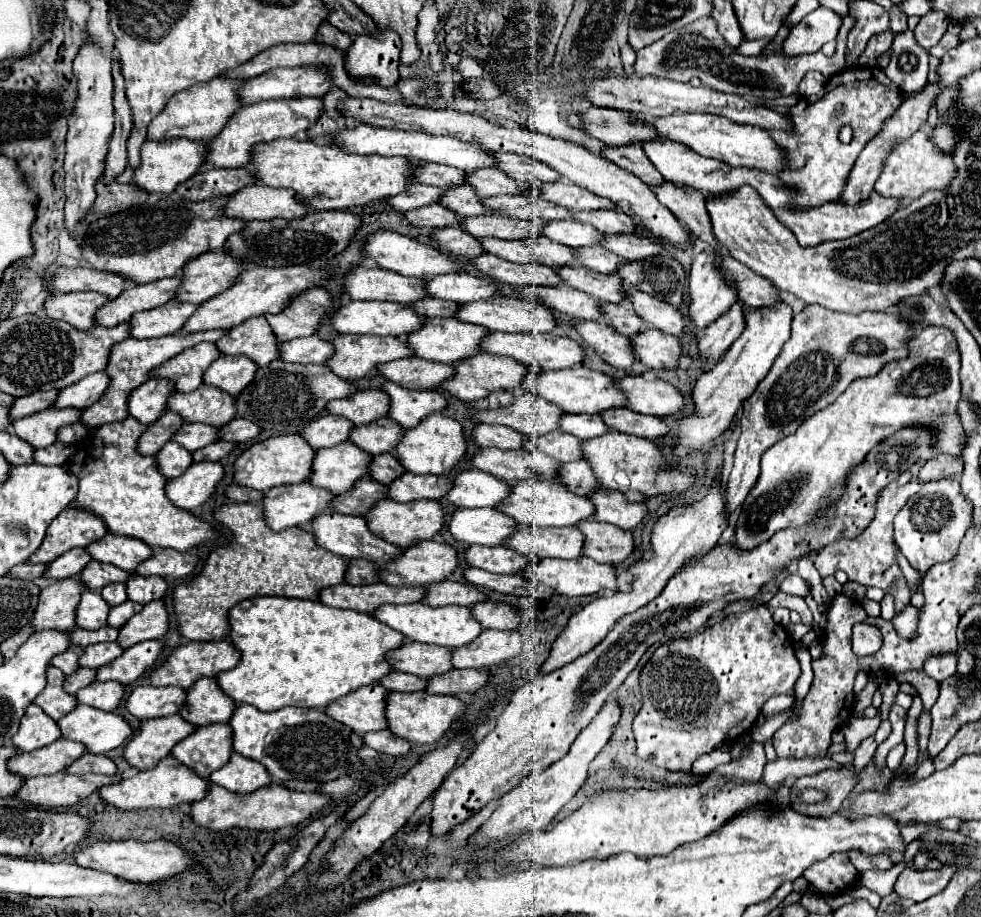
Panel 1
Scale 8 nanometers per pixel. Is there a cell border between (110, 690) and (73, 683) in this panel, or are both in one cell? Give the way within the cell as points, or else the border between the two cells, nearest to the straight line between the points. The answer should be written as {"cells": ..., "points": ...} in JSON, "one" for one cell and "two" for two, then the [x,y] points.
{"cells":"two","points":[[75,696],[79,692],[79,689],[82,689],[83,687],[90,685],[95,680]]}

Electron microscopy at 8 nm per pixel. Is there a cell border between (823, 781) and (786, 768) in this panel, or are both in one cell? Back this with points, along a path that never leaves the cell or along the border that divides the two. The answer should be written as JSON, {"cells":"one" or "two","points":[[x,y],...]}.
{"cells":"two","points":[[789,787],[790,784],[793,784],[801,777],[821,773],[824,770],[839,770],[850,766]]}

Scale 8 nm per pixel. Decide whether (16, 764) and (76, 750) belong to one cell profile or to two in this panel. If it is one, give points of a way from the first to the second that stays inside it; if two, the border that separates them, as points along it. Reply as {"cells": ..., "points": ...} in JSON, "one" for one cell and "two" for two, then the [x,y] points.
{"cells":"one","points":[[46,756]]}

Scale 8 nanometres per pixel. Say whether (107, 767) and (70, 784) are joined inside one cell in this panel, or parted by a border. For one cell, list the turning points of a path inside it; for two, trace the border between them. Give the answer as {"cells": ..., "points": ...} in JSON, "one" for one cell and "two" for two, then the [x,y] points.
{"cells":"two","points":[[65,770],[67,773],[70,773],[71,775],[80,776],[86,774],[101,774],[106,776],[115,776],[116,774]]}

